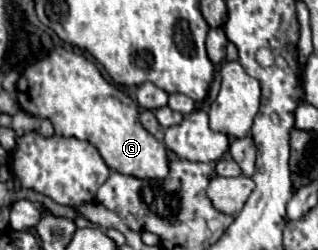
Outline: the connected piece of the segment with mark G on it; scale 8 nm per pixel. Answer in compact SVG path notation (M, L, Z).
M57 46L45 58L29 64L17 82L17 102L27 114L37 116L41 120L51 120L57 136L91 142L111 170L135 178L165 178L165 174L169 172L165 146L141 126L137 104L121 88L109 84L99 72L99 68L83 54Z

